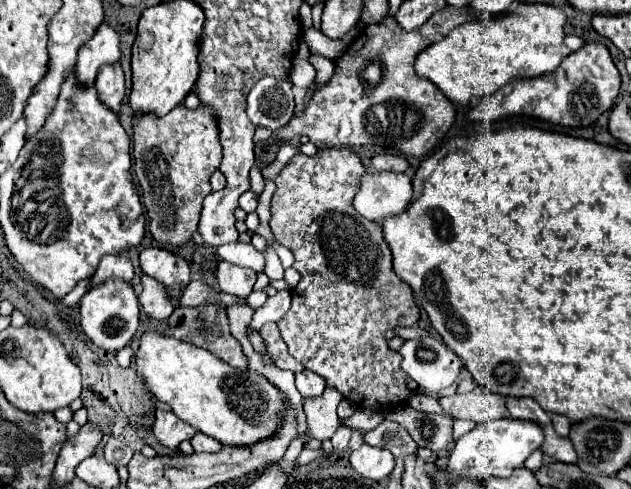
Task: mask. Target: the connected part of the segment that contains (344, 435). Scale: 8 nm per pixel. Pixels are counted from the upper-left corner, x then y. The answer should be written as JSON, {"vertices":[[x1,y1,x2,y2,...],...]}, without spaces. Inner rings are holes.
{"vertices":[[340,425,338,431,332,435,332,447,334,451,346,451,348,449,348,441,350,441,350,435,352,435,352,429,350,427,344,427]]}

